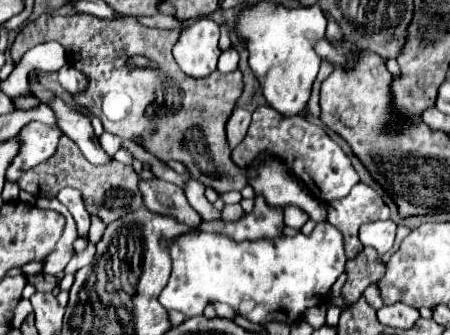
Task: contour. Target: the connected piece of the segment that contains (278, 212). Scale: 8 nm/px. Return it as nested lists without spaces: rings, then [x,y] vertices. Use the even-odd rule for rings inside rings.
[[[261,196],[255,198],[255,208],[251,214],[243,214],[237,222],[225,222],[225,220],[211,220],[203,222],[201,228],[205,232],[217,232],[225,234],[237,242],[243,240],[263,240],[263,238],[279,238],[283,236],[283,210],[281,208],[269,208]]]

